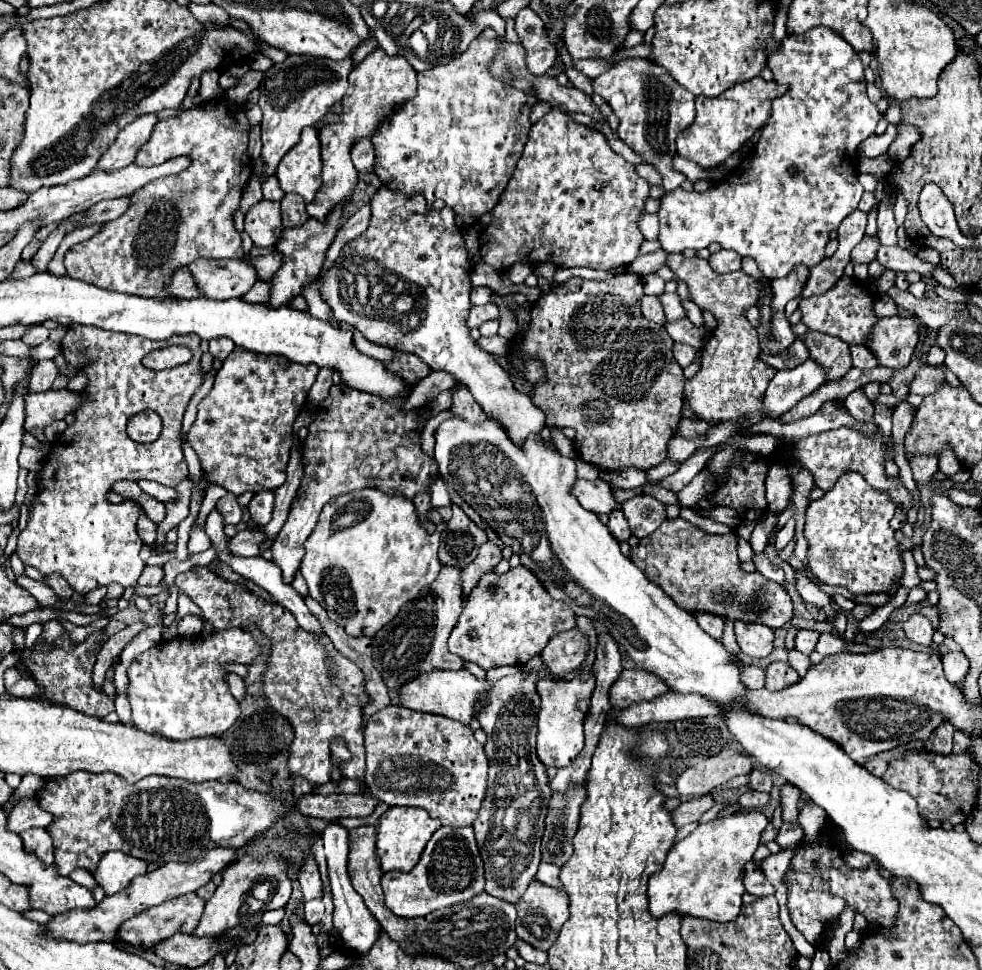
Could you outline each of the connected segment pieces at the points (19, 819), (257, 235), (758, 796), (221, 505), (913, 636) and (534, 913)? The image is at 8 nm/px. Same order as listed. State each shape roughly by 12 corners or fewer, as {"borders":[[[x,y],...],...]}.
{"borders":[[[22,799],[8,815],[8,829],[48,827],[54,817],[34,799]],[[262,199],[244,229],[256,247],[274,247],[284,231],[280,203]],[[746,791],[739,798],[744,810],[761,809],[768,803],[768,793]],[[226,493],[216,509],[226,523],[240,523],[244,507],[238,497]],[[914,613],[904,623],[910,641],[930,647],[934,627]],[[540,881],[516,903],[518,939],[548,951],[570,915]]]}

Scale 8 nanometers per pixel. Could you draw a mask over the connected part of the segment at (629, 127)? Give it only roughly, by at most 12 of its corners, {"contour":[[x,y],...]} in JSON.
{"contour":[[624,59],[594,93],[620,119],[620,139],[676,173],[676,137],[694,121],[694,95],[650,59]]}

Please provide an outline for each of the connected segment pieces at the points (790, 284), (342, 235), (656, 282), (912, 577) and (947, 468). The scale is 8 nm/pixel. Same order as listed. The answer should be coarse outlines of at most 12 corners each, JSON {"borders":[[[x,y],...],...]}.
{"borders":[[[808,267],[772,281],[772,311],[782,311],[808,281]],[[370,207],[358,211],[338,229],[322,271],[338,259],[348,241],[366,231]],[[656,273],[644,277],[646,295],[662,295],[664,281]],[[912,551],[901,553],[905,566],[901,585],[909,589],[922,580],[916,572],[918,565]],[[952,449],[940,453],[940,471],[954,477],[962,465]]]}

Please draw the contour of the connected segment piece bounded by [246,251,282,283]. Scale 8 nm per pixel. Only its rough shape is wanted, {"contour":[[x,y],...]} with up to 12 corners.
{"contour":[[276,251],[266,257],[246,257],[260,281],[270,281],[282,265]]}

